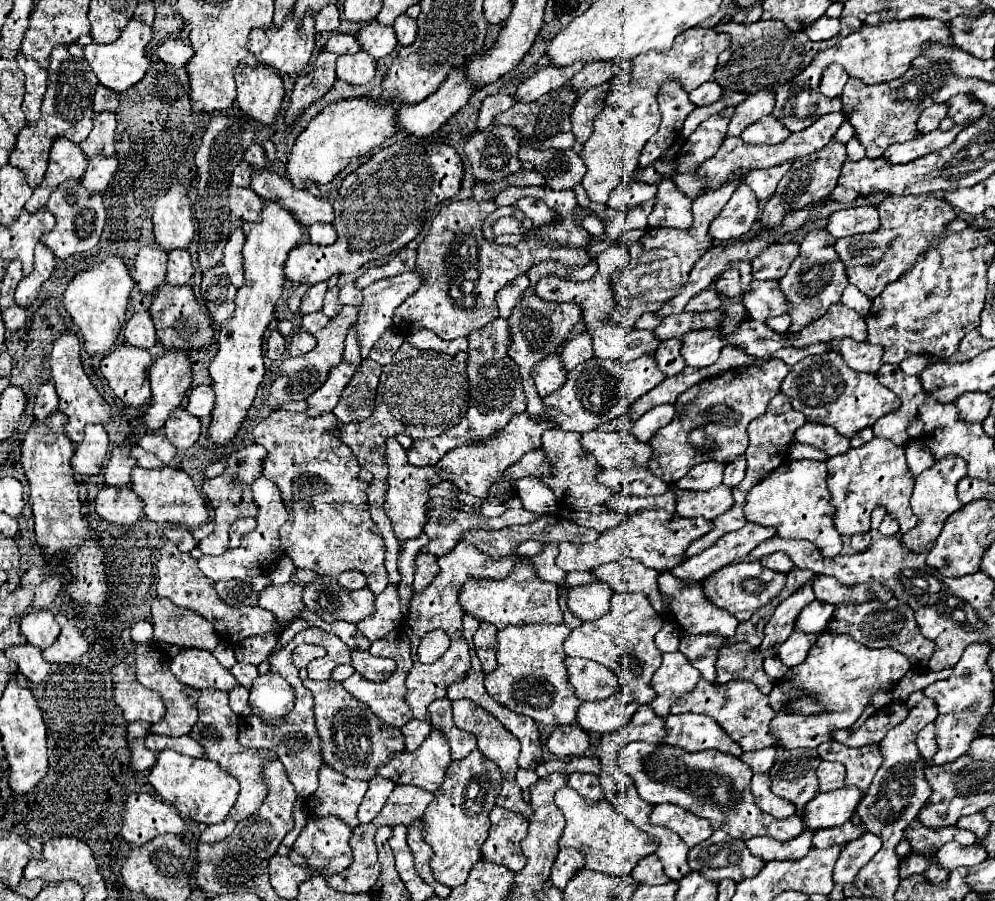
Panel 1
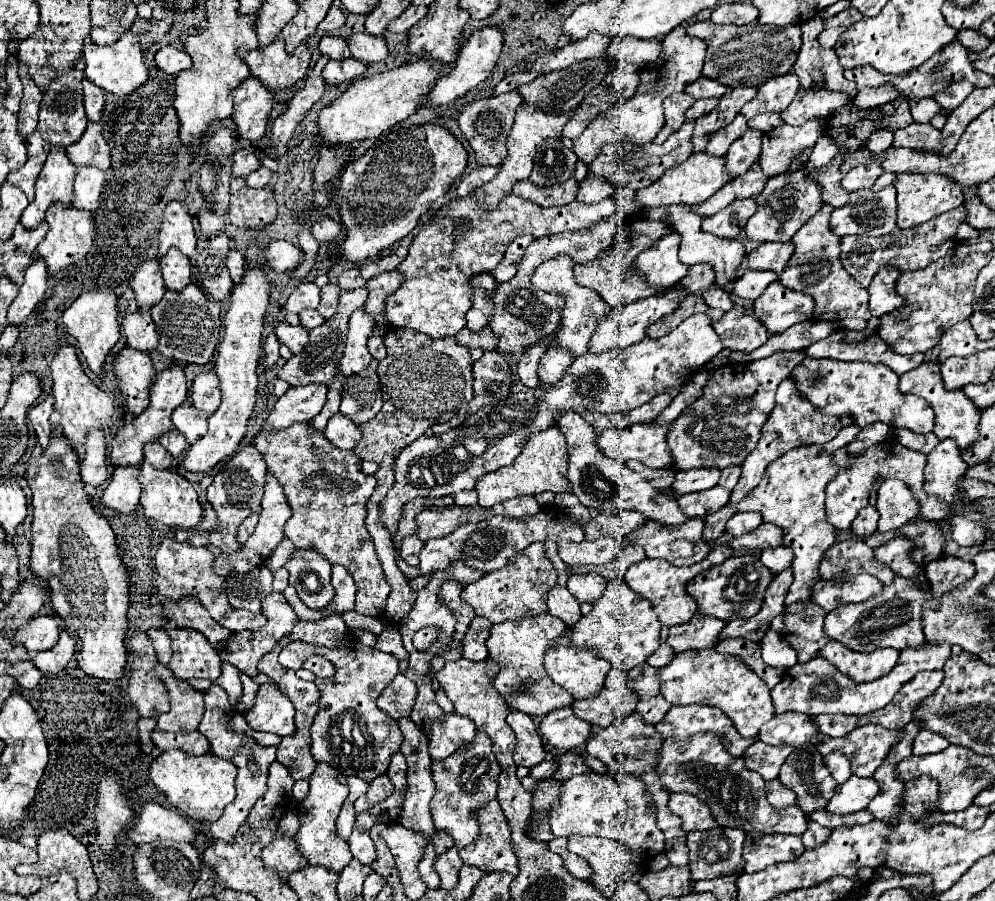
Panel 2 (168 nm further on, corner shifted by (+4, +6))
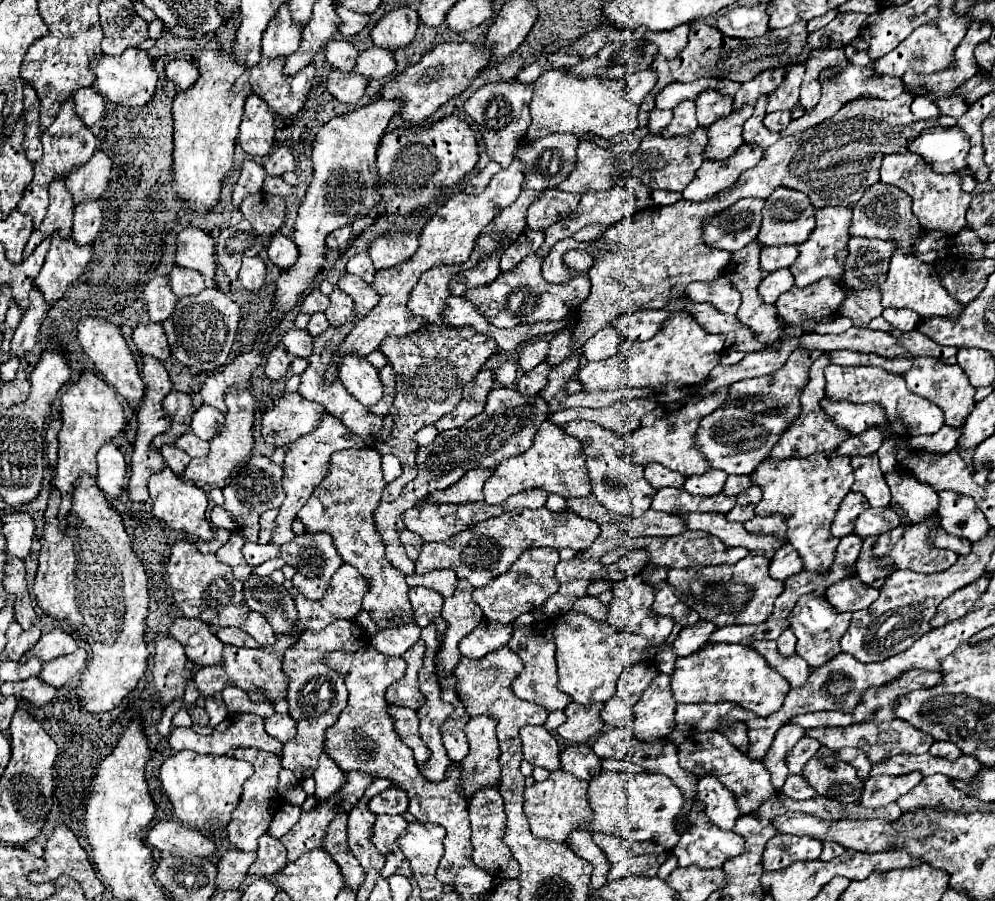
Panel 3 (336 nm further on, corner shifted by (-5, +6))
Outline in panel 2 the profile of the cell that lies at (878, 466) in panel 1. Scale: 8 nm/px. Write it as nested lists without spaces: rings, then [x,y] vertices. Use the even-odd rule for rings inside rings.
[[[881,442],[881,444],[875,444],[873,448],[869,448],[869,452],[863,452],[857,460],[849,460],[845,448],[837,450],[833,454],[833,460],[839,466],[839,474],[833,482],[829,482],[829,488],[825,490],[827,492],[825,504],[827,504],[827,522],[833,524],[837,530],[847,530],[851,526],[853,518],[857,516],[857,512],[861,508],[865,508],[869,492],[877,484],[877,476],[881,476],[883,480],[887,480],[887,478],[905,480],[909,484],[911,492],[917,496],[917,500],[921,500],[921,514],[919,516],[925,516],[927,520],[943,520],[951,512],[951,504],[947,504],[947,502],[943,504],[943,500],[939,500],[937,496],[927,494],[923,490],[927,456],[921,452],[913,452],[897,442]],[[847,464],[851,464],[851,466],[847,468]]]

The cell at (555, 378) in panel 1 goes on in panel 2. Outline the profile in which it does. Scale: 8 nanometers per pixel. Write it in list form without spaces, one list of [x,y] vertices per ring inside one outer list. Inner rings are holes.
[[[529,346],[521,360],[519,360],[519,366],[517,366],[517,374],[519,374],[519,380],[533,388],[533,386],[539,386],[539,380],[537,380],[537,360],[541,358],[541,354],[547,350],[547,346]]]

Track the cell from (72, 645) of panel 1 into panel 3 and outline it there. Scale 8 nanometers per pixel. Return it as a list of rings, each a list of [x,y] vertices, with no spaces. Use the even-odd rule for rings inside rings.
[[[78,648],[74,654],[70,656],[60,656],[58,660],[50,660],[50,662],[44,662],[42,664],[42,672],[40,672],[40,678],[50,684],[50,686],[62,686],[66,684],[68,680],[72,680],[86,664],[86,650],[84,648]]]

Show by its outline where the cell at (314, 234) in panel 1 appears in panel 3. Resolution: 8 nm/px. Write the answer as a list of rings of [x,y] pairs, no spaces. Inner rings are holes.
[[[344,226],[344,228],[338,228],[334,232],[330,232],[330,236],[326,238],[326,246],[328,248],[338,248],[342,244],[346,244],[352,236],[352,228],[350,226]]]

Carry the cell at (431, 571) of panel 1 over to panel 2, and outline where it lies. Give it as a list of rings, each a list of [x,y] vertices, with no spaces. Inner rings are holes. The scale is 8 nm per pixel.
[[[415,534],[405,536],[401,540],[401,552],[399,554],[409,566],[419,566],[419,550],[421,550],[421,546],[423,546],[423,542]]]

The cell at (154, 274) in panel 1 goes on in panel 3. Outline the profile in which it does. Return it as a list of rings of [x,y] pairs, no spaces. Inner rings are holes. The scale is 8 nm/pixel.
[[[156,276],[144,286],[144,298],[148,304],[148,316],[152,322],[164,322],[176,304],[176,296],[170,290],[170,280],[166,276]]]

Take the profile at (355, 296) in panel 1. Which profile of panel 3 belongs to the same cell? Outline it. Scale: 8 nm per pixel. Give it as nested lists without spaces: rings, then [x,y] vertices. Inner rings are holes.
[[[360,252],[360,254],[352,256],[348,260],[348,264],[346,264],[346,270],[348,270],[348,274],[354,274],[354,276],[366,280],[366,284],[372,284],[374,282],[376,270],[372,266],[372,260],[370,260],[368,252]]]

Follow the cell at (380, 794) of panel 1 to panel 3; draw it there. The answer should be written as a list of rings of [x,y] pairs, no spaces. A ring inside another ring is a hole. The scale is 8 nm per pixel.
[[[392,786],[392,788],[386,788],[384,792],[380,792],[378,796],[374,796],[368,802],[368,808],[376,816],[380,816],[380,814],[404,814],[408,810],[408,796],[402,788]]]

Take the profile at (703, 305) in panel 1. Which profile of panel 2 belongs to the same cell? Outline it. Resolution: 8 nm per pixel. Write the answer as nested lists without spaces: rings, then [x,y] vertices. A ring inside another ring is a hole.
[[[709,288],[701,296],[703,296],[703,300],[709,308],[715,308],[715,310],[721,310],[721,312],[729,312],[733,308],[731,296],[727,292],[721,292],[721,288]]]

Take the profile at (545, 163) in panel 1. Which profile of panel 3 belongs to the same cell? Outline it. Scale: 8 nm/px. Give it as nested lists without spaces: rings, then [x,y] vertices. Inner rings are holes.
[[[548,134],[542,140],[536,140],[532,146],[522,148],[520,158],[524,160],[524,166],[526,166],[526,170],[524,170],[526,180],[522,186],[530,188],[530,190],[556,188],[574,170],[578,144],[580,144],[580,140],[574,134]]]

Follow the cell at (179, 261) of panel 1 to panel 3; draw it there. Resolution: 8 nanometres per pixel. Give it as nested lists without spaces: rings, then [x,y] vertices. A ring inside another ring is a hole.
[[[182,266],[172,268],[170,286],[172,286],[172,292],[178,298],[198,294],[198,292],[202,292],[202,288],[206,288],[204,276],[200,272],[194,272],[194,270],[188,270],[188,268],[182,268]]]

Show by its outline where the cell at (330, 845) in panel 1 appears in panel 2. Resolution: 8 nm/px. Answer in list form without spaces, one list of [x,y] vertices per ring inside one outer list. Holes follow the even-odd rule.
[[[317,762],[315,772],[309,776],[309,792],[307,796],[299,802],[297,806],[297,814],[301,820],[301,828],[297,832],[297,844],[301,848],[301,852],[307,856],[309,864],[329,864],[331,870],[341,872],[349,862],[351,862],[351,852],[345,840],[341,840],[337,836],[335,830],[335,820],[339,816],[339,810],[349,794],[347,788],[347,778],[341,776],[341,772],[337,772],[337,768],[331,768],[329,764]]]

